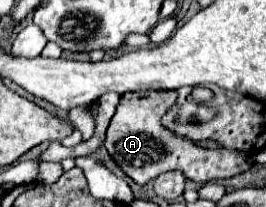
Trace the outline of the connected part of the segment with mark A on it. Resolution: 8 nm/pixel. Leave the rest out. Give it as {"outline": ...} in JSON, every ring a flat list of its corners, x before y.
{"outline":[[148,91,144,97,138,93,122,95,122,103,118,105,118,111,108,127,104,145,110,157,130,179,134,179,138,185,146,185,166,171,182,171,196,183,208,183,212,179,230,179,250,169,246,155,224,149,204,149,196,143,178,139,174,133,168,133,160,119,174,103,176,91]]}

